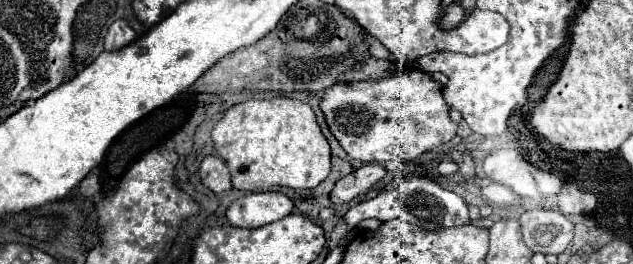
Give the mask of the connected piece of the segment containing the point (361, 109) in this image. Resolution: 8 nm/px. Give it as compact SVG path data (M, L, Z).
M420 69L404 71L398 75L392 75L382 81L362 81L362 83L336 83L324 91L324 97L320 101L320 109L326 117L326 123L332 131L332 135L338 139L342 149L362 163L384 163L392 159L400 161L412 161L424 151L430 151L438 145L444 145L456 137L458 125L450 121L448 117L448 105L442 97L442 87L430 79L428 73Z

